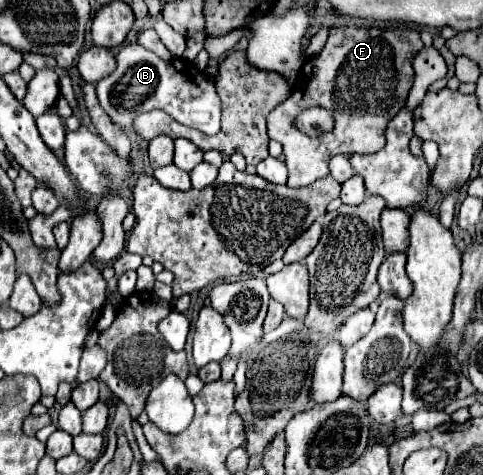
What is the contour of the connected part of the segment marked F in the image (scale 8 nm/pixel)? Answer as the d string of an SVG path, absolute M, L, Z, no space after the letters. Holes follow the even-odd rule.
M331 27L321 53L307 59L297 73L293 93L271 111L267 119L269 137L283 145L289 169L289 187L305 187L329 173L327 163L335 155L377 153L385 145L389 117L395 117L407 101L413 85L413 55L423 47L419 31L411 27ZM387 43L393 51L397 73L395 105L387 105ZM307 107L325 107L335 113L335 127L311 139L293 127L293 119Z

